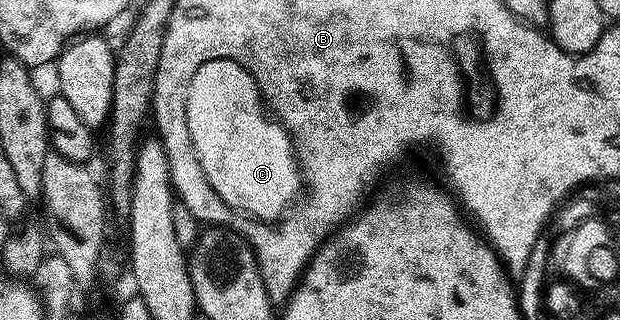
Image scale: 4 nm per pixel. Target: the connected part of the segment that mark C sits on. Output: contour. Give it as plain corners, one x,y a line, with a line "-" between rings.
218,57
197,67
187,92
187,126
195,154
201,163
201,171
205,171
205,179
209,179
213,191
221,195
230,209
256,221
275,223
300,196
301,170
299,162
295,160
291,135
269,112
253,75
237,62
228,57

